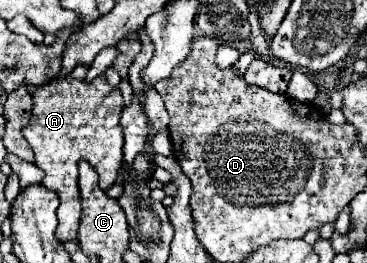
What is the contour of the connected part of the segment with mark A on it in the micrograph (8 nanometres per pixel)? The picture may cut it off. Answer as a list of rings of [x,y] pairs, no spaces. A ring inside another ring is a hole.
[[[78,66],[62,80],[54,78],[48,84],[34,88],[34,108],[28,126],[22,130],[30,148],[34,150],[34,164],[44,170],[42,186],[48,190],[56,190],[60,198],[58,206],[58,242],[76,240],[78,224],[80,224],[80,198],[76,186],[78,160],[86,160],[100,176],[100,188],[108,190],[116,184],[120,168],[122,168],[122,130],[118,118],[122,114],[122,94],[118,88],[112,88],[104,82],[104,76],[94,78],[92,82],[84,82],[88,66]]]

